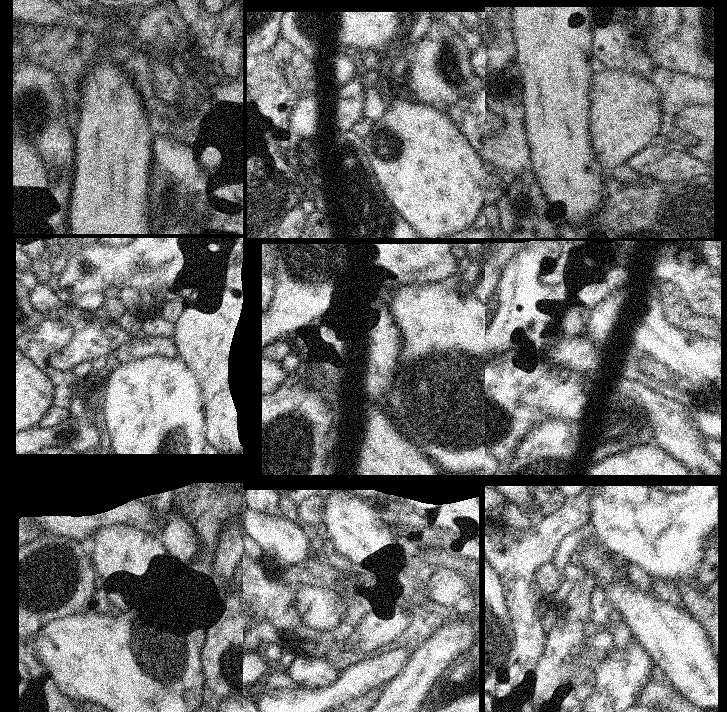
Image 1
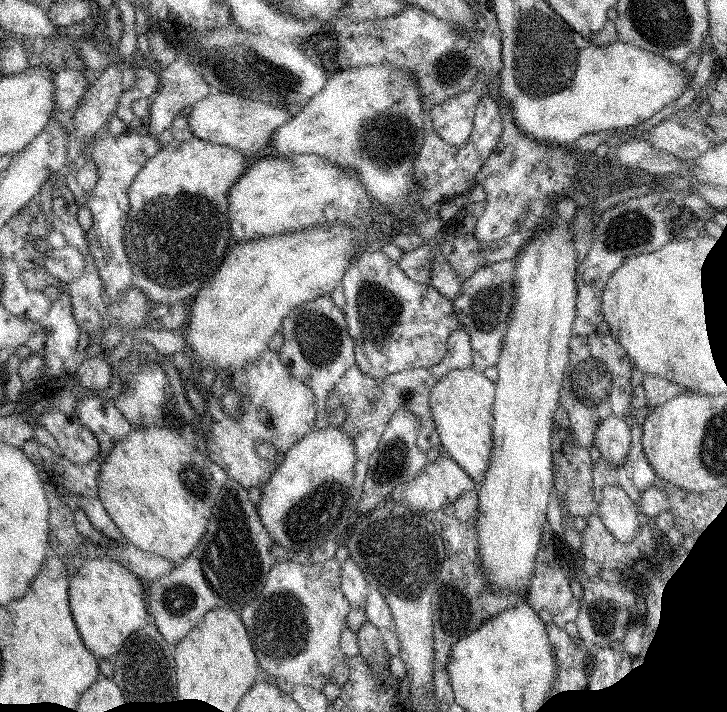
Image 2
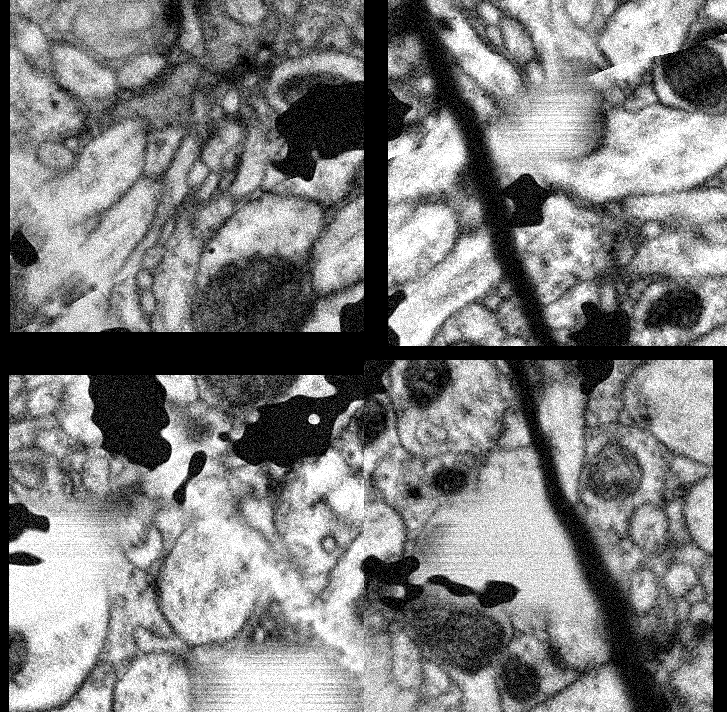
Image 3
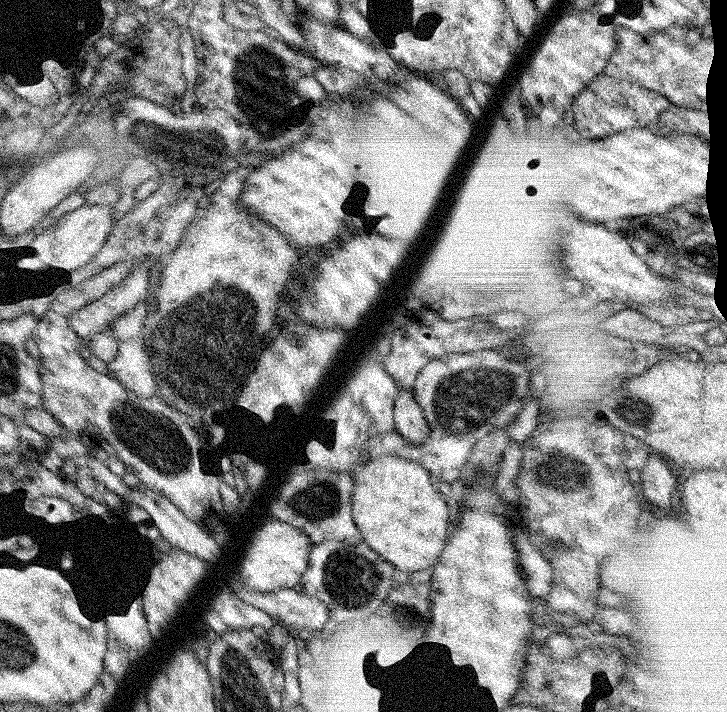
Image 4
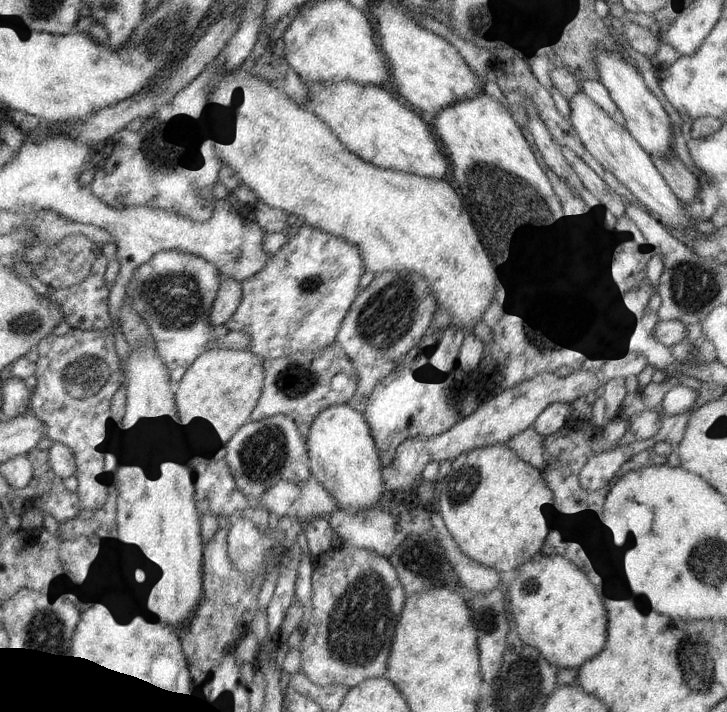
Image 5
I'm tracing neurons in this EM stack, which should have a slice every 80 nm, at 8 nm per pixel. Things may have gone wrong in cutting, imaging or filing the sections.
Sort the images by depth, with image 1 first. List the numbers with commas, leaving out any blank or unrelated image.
1, 2, 3, 5, 4

